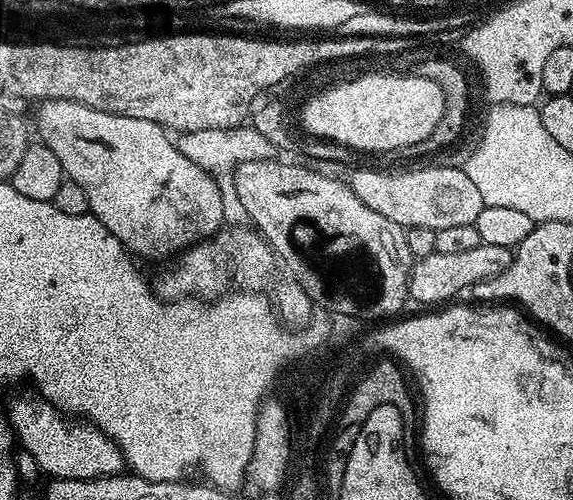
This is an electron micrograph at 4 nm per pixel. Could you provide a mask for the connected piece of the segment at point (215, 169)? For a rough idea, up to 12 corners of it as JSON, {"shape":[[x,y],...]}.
{"shape":[[251,124],[185,130],[182,156],[215,178],[229,223],[245,221],[232,173],[273,157]]}

